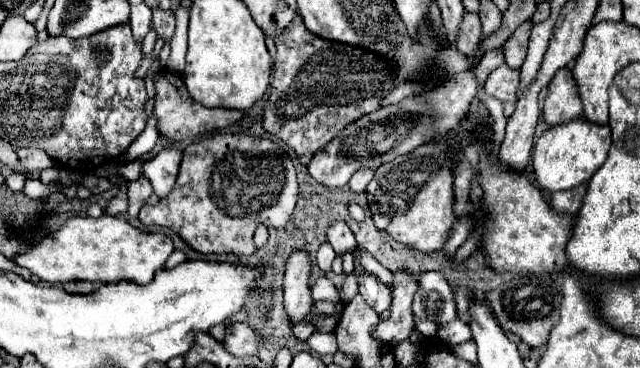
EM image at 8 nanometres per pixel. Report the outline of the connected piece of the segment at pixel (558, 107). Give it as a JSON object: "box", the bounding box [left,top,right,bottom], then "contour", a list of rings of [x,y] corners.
{"box":[543,67,583,125],"contour":[[[565,67],[559,69],[547,89],[543,103],[543,117],[547,125],[561,125],[573,119],[579,119],[583,113],[583,103],[577,93],[575,79]]]}

